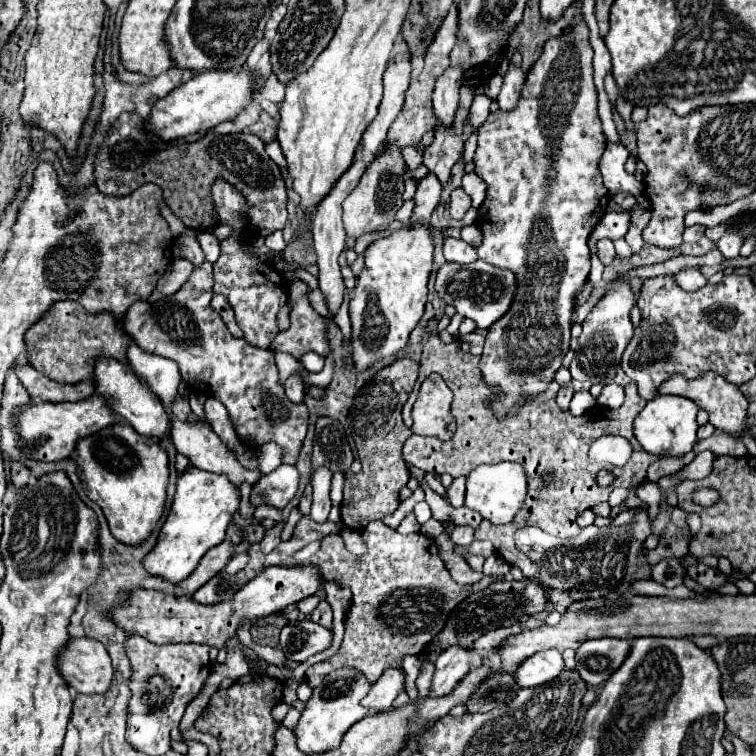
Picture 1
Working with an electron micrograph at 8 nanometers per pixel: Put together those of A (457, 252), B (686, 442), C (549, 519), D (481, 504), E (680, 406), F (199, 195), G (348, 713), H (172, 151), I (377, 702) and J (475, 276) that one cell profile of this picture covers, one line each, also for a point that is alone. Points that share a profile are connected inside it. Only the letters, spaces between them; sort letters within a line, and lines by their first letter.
A
B E
C
D
F H
G
I
J

